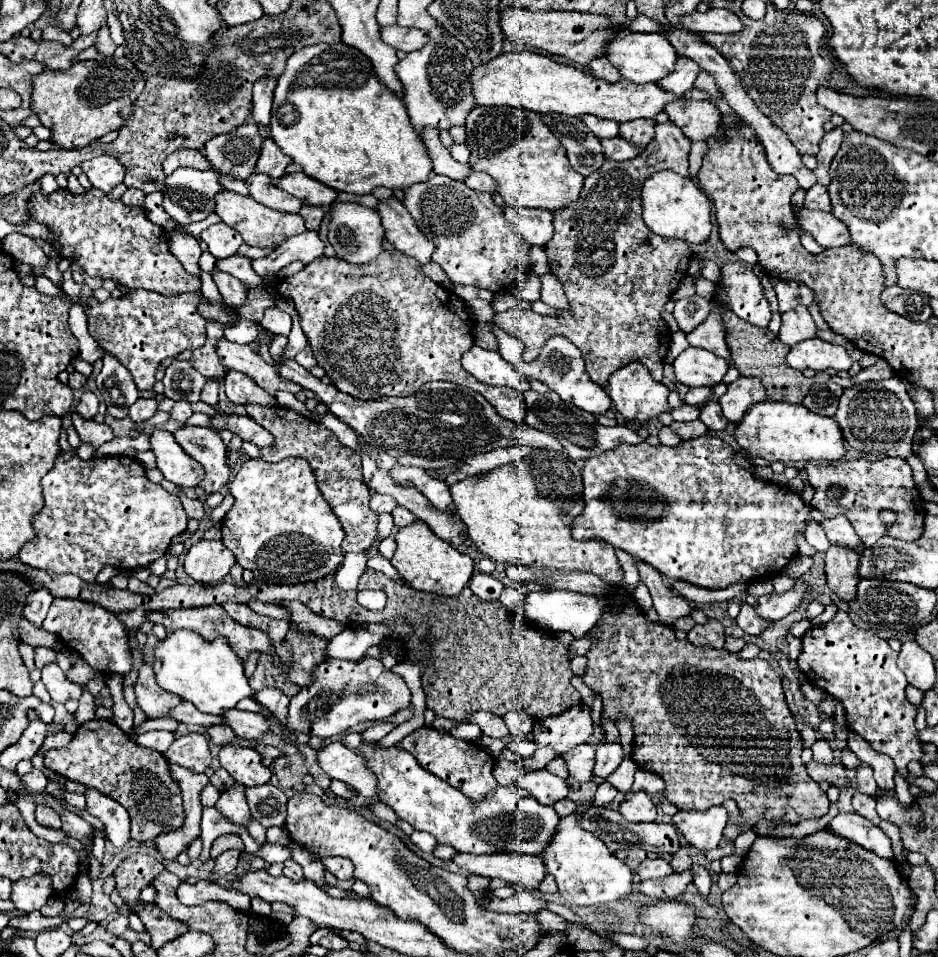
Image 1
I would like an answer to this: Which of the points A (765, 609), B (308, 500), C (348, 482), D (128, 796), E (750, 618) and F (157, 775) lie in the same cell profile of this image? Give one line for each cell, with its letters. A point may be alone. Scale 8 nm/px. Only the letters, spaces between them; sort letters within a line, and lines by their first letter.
A
B
C
D F
E

